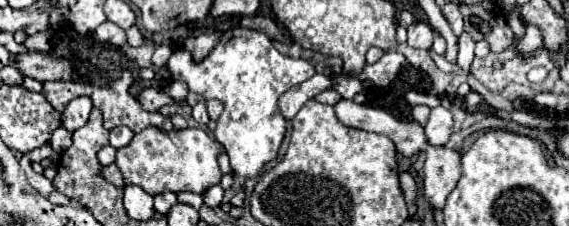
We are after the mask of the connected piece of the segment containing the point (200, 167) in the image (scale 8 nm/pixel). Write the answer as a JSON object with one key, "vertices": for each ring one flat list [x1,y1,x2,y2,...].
{"vertices":[[146,127,134,135,128,147,118,149,116,165,122,171,126,185,138,185,150,195,164,191,204,193,222,179,220,167,216,163,218,153,218,143,200,127,182,131,174,129,170,133,156,127]]}

